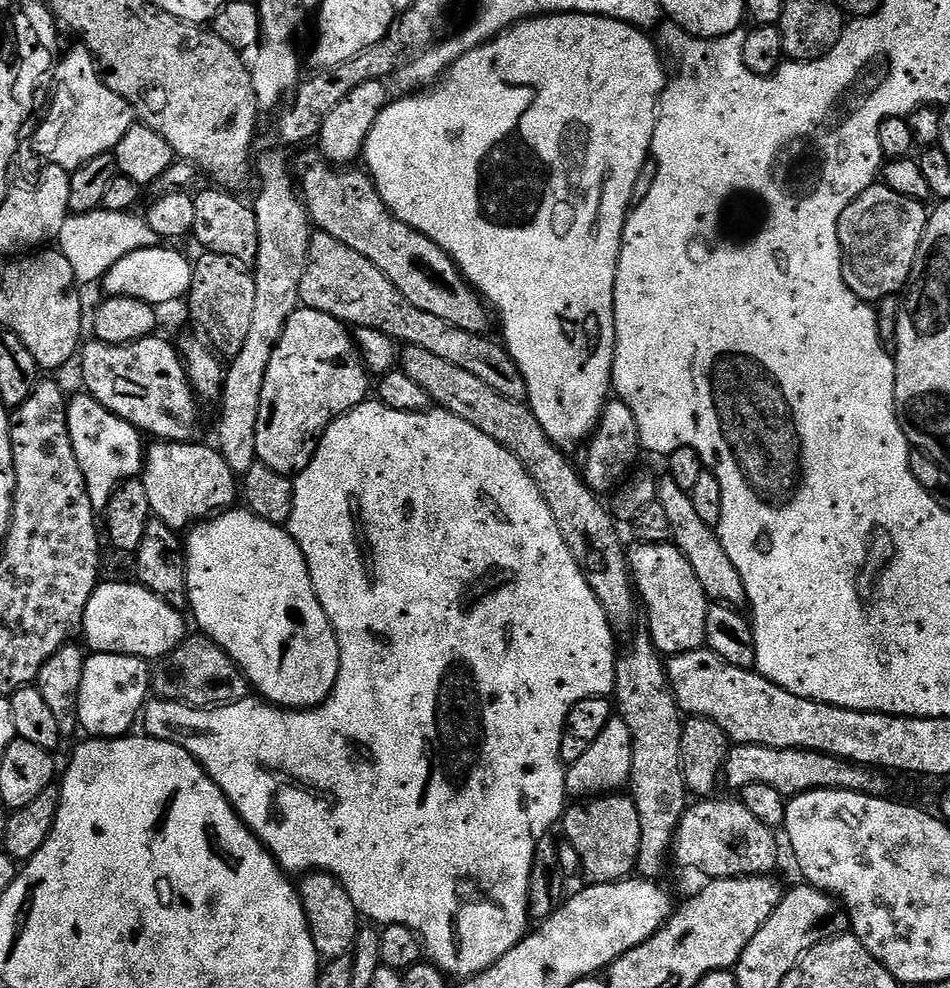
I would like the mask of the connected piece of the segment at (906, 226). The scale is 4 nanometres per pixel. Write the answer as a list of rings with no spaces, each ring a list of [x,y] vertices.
[[[883,182],[871,184],[861,196],[854,198],[854,202],[846,206],[846,210],[842,210],[838,222],[840,249],[844,252],[848,285],[859,300],[877,302],[876,300],[884,300],[895,292],[903,293],[909,287],[918,268],[920,243],[928,225],[929,215],[929,209],[921,201],[906,198],[906,194],[898,194],[898,190],[890,190]]]

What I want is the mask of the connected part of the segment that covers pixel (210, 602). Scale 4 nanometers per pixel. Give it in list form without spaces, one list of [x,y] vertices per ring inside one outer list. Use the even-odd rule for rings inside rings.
[[[233,506],[193,527],[186,536],[186,559],[188,561],[188,591],[186,593],[187,603],[192,604],[192,612],[196,615],[196,624],[201,633],[210,637],[222,651],[231,658],[248,679],[249,685],[256,688],[261,697],[270,704],[281,708],[303,710],[305,708],[317,708],[322,701],[334,690],[334,682],[338,682],[338,670],[340,669],[340,647],[336,631],[332,629],[330,618],[326,610],[322,610],[322,602],[318,602],[318,594],[312,585],[310,570],[306,566],[306,558],[294,542],[294,538],[288,533],[287,527],[271,524],[254,513],[248,511],[244,506]]]

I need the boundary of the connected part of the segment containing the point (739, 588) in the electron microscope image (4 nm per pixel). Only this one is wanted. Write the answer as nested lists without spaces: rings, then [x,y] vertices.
[[[664,478],[658,484],[658,503],[669,514],[672,540],[690,562],[694,574],[698,574],[698,582],[702,582],[704,593],[707,594],[709,601],[729,606],[743,605],[748,599],[748,594],[744,589],[742,574],[738,574],[738,566],[730,562],[730,554],[720,537],[716,535],[715,527],[702,522],[698,510],[694,510],[691,495],[684,492],[682,486],[678,486],[678,482]]]

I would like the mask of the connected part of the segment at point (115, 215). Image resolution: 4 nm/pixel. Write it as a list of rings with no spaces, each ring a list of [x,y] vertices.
[[[103,210],[69,215],[58,237],[58,251],[70,262],[77,285],[103,281],[118,258],[126,258],[126,254],[134,254],[134,250],[157,247],[158,238],[154,230],[150,230],[147,219],[136,215]]]

